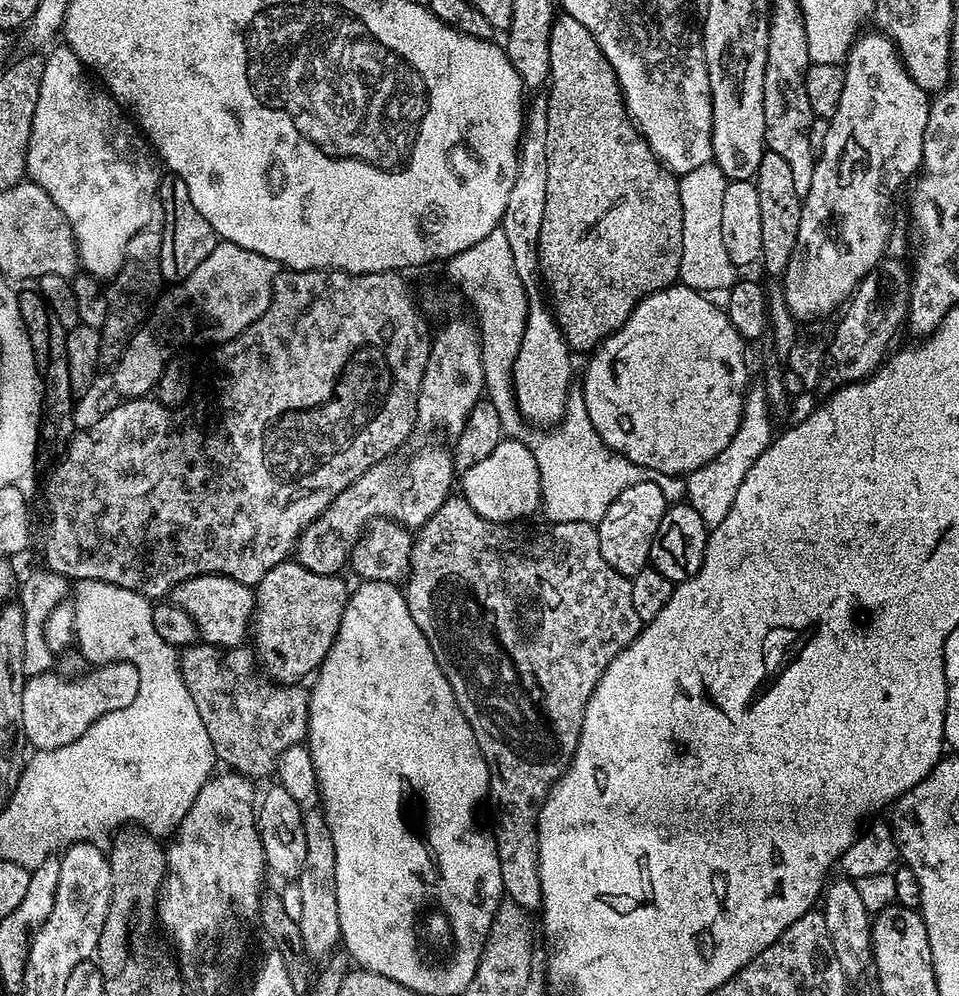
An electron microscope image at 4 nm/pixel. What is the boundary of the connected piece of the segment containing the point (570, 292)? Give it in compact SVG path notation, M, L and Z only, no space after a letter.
M567 14L557 15L550 30L550 84L552 89L546 92L548 98L548 129L546 130L546 214L542 214L542 230L538 245L538 261L544 276L548 279L547 291L550 293L550 307L556 314L556 322L564 329L568 347L595 349L604 337L622 327L628 320L628 315L636 308L636 303L644 299L650 292L666 288L677 283L682 262L682 202L680 201L679 179L656 155L639 128L636 127L624 104L624 95L620 92L620 83L614 74L614 66L602 54L598 42L578 22L578 18Z

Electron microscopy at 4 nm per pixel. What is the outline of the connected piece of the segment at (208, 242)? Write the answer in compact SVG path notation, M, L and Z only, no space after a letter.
M164 174L160 178L158 204L164 213L164 237L161 248L161 277L168 282L179 282L186 279L202 262L206 262L206 254L214 250L218 242L216 231L210 222L200 213L198 206L194 206L194 198L190 198L190 186L181 176Z

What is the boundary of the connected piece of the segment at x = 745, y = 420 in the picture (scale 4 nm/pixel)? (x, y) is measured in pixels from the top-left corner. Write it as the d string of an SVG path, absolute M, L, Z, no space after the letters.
M756 378L749 383L744 397L743 418L740 420L739 428L730 444L722 450L721 454L708 461L698 470L687 475L686 496L691 507L701 514L704 524L710 528L715 527L718 522L726 518L733 505L734 498L738 494L738 486L745 480L750 466L764 453L770 445L774 431L772 432L772 413L768 407L767 396L763 379Z

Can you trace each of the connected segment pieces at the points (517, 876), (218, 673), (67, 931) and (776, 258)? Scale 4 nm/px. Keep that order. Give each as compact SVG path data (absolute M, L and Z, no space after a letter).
M452 494L444 505L440 506L437 513L434 514L424 525L422 525L415 533L412 542L412 561L411 571L406 578L406 595L408 597L408 605L410 606L410 614L414 618L414 622L418 622L418 626L422 630L422 634L428 640L429 646L434 650L434 654L438 658L438 662L442 666L442 670L446 674L446 678L450 682L450 686L454 690L454 698L458 702L458 706L462 710L462 714L470 722L470 726L476 735L478 746L482 750L482 754L488 763L488 775L490 777L490 796L494 801L496 799L496 824L500 829L495 829L496 849L498 850L498 866L502 870L502 882L504 890L509 899L512 899L525 910L536 910L540 906L540 858L539 858L539 834L537 832L537 820L540 817L540 806L548 796L548 791L556 785L560 776L568 769L568 765L572 763L572 755L578 746L578 738L582 730L582 718L586 710L586 704L590 702L590 694L594 694L594 686L598 686L600 675L606 670L606 666L610 666L610 662L614 662L616 655L626 646L630 646L630 642L634 642L640 635L642 621L638 618L638 610L634 610L634 594L632 593L632 581L629 577L624 576L618 570L614 570L610 566L610 562L606 562L606 558L602 558L602 550L598 542L598 534L596 533L596 524L588 524L585 520L575 520L574 522L559 522L551 525L552 532L543 532L540 528L528 528L524 532L524 540L515 532L511 523L500 523L498 521L490 521L484 517L480 517L478 513L471 508L463 495Z
M195 642L179 653L178 663L190 690L190 698L194 698L198 714L202 714L202 726L206 726L206 734L210 734L215 759L224 763L221 765L249 778L272 776L277 771L283 752L295 744L305 743L308 735L309 689L299 683L273 683L270 685L272 688L264 685L260 681L261 673L254 663L253 653L247 647L220 648L216 644Z
M79 840L77 844L67 845L63 849L54 906L28 942L28 960L34 960L34 943L52 944L58 980L66 980L76 964L95 953L106 914L110 910L112 866L109 853L105 849L103 852L98 845L90 840Z
M765 151L754 177L758 202L762 205L762 264L772 272L783 273L792 261L796 236L802 218L802 193L794 187L794 177L782 154Z

